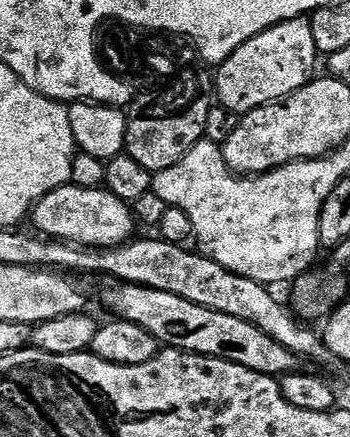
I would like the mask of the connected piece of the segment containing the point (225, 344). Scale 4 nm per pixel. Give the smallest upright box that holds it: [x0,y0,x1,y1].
[100,277,299,377]

